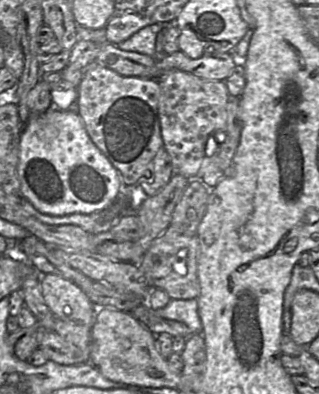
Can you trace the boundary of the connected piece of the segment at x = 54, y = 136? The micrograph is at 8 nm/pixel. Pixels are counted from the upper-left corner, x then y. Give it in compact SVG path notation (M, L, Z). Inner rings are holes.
M56 107L31 117L23 126L17 174L23 197L40 212L54 216L91 214L107 209L117 200L122 187L117 170L90 139L79 114Z

